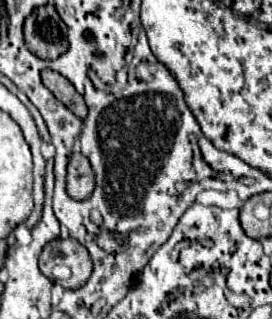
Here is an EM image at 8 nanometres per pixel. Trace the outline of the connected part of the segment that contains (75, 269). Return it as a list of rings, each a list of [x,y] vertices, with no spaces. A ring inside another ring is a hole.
[[[57,238],[43,248],[41,258],[39,258],[39,268],[51,280],[53,280],[51,268],[55,264],[65,264],[71,268],[71,278],[67,280],[67,288],[71,288],[71,290],[81,288],[93,272],[93,262],[89,258],[87,248],[81,246],[73,238],[67,238],[67,240]]]

